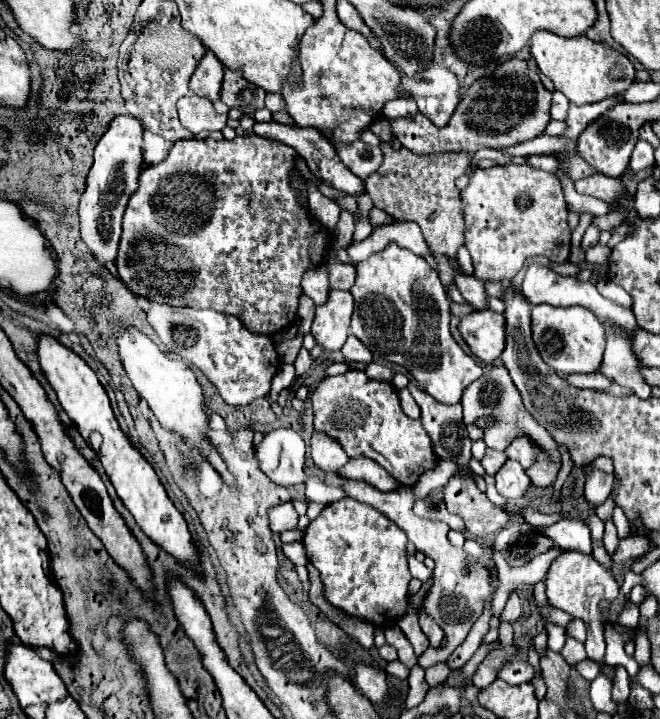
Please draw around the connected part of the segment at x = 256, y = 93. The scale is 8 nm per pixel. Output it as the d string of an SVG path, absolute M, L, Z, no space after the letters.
M238 70L224 72L220 100L228 108L240 108L248 116L252 116L254 110L264 108L264 96L266 96L266 92L260 86L248 82Z

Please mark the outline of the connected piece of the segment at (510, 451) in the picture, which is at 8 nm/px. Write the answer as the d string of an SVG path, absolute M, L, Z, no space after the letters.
M518 438L506 448L506 454L508 454L508 458L518 460L524 468L530 468L532 462L536 460L538 450L536 450L536 446L532 446L532 442L528 442L528 438Z

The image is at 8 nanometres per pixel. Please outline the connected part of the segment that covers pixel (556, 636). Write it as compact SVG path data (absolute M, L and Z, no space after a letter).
M546 624L546 630L548 630L548 646L554 650L554 652L560 652L564 642L566 642L566 636L564 636L564 628L556 626L556 624Z

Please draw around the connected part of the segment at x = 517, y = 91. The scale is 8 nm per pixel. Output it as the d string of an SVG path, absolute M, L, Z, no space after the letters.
M504 60L490 74L476 80L464 94L456 112L444 128L436 128L428 118L416 114L414 120L398 118L390 120L396 138L404 148L418 156L436 152L466 152L474 154L480 148L502 150L508 146L522 144L536 136L542 136L550 122L550 100L552 94L542 86L540 76L524 60Z

